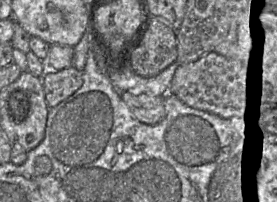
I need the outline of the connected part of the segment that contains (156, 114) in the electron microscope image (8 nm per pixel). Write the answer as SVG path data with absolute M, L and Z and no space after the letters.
M123 92L120 95L133 115L145 124L156 124L165 116L164 97L161 95L129 92Z

